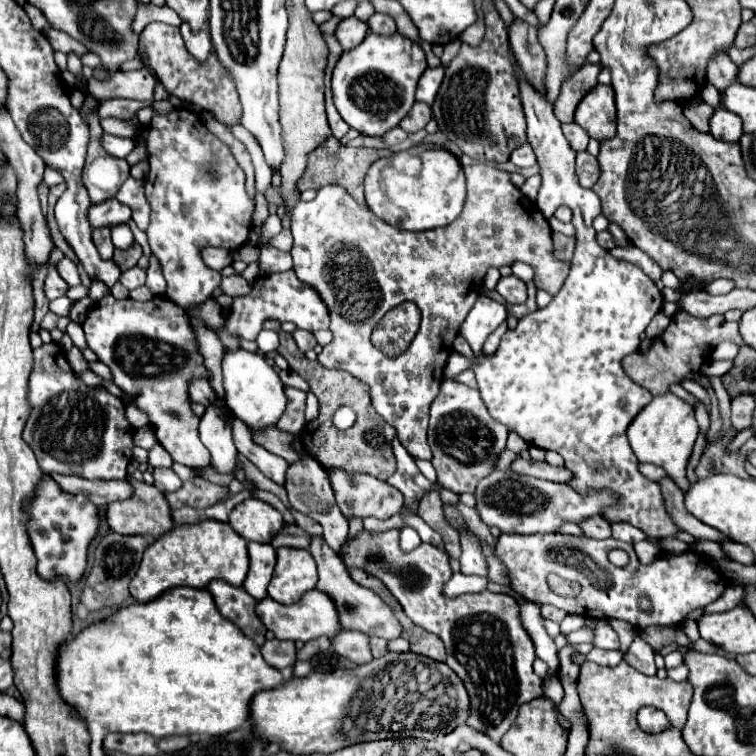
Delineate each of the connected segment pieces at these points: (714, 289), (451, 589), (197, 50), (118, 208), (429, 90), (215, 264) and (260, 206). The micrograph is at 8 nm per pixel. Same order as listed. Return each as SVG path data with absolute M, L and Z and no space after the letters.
M717 279L713 281L711 285L707 285L705 293L713 293L713 295L719 295L719 293L729 293L733 289L733 283L729 279Z
M455 573L447 587L445 587L445 595L447 597L457 597L463 593L479 593L483 589L487 589L489 585L489 577L479 577L479 575L463 575L463 573Z
M187 23L181 25L181 37L185 41L185 47L187 51L199 61L199 63L205 63L209 53L211 53L211 39L207 35L207 29L199 31L199 35L191 33L191 29L187 27Z
M107 199L99 205L93 205L89 211L89 219L93 227L103 227L103 225L119 225L127 223L131 219L131 209L117 199Z
M445 65L427 67L425 73L419 79L419 85L417 85L417 101L425 101L425 103L431 105L433 99L435 99L437 89L443 81L443 75L445 75Z
M205 249L203 251L203 261L211 267L211 269L217 269L221 271L223 267L231 265L233 263L233 251L227 251L227 249Z
M255 190L255 196L256 205L252 216L252 224L253 226L259 226L265 222L270 213L263 195L259 191Z

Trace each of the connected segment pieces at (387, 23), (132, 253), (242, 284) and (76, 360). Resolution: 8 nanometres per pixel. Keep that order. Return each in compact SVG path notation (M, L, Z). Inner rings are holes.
M375 13L369 21L369 31L377 33L377 35L395 35L397 33L397 27L395 27L395 21L389 17L389 15L383 15L383 13Z
M133 243L129 249L115 249L113 259L115 259L115 263L119 263L119 267L123 267L123 271L125 271L125 269L129 269L129 267L135 267L141 255L143 255L143 253L141 253L141 245L139 245L139 243Z
M235 273L231 277L223 277L221 289L223 289L223 293L227 293L231 297L235 297L235 295L247 295L247 291L251 291L251 283Z
M71 347L71 349L65 353L65 357L67 357L67 363L71 365L71 369L73 369L75 373L89 371L89 361L83 357L83 353L81 353L77 347Z

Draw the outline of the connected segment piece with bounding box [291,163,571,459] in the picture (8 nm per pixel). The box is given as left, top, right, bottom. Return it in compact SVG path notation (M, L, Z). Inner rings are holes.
M475 163L463 169L467 179L467 199L463 211L455 223L447 227L411 233L391 227L371 215L367 207L359 207L351 201L351 195L339 185L327 185L317 191L313 201L299 201L291 207L291 233L293 233L293 269L297 277L323 295L331 311L331 331L333 341L319 353L319 363L329 369L343 369L365 381L371 389L371 399L375 411L395 427L399 441L415 459L431 459L431 449L427 445L427 421L429 405L439 395L439 385L443 379L443 367L451 355L453 341L465 321L469 309L475 305L483 289L483 277L489 267L511 265L513 261L523 261L533 267L533 283L555 295L569 275L571 263L561 261L553 255L553 239L549 221L537 209L537 205L527 199L513 183L507 171L495 169L485 163ZM403 301L413 301L421 309L421 327L417 333L417 345L411 345L405 353L396 358L385 357L371 343L371 331L381 321L381 317L401 305Z

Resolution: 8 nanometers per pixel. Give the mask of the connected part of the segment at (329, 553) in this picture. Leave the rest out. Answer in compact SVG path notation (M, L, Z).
M313 535L311 537L311 545L309 545L309 553L313 555L317 569L319 569L319 581L317 587L321 591L327 591L327 595L331 595L331 599L335 599L341 623L345 629L355 629L355 631L363 631L367 635L377 635L383 637L387 641L391 639L399 639L401 637L401 625L395 619L395 615L391 613L391 607L371 589L361 587L359 583L355 583L349 575L349 569L345 567L345 563L341 561L341 557L327 545L327 541L323 537Z

